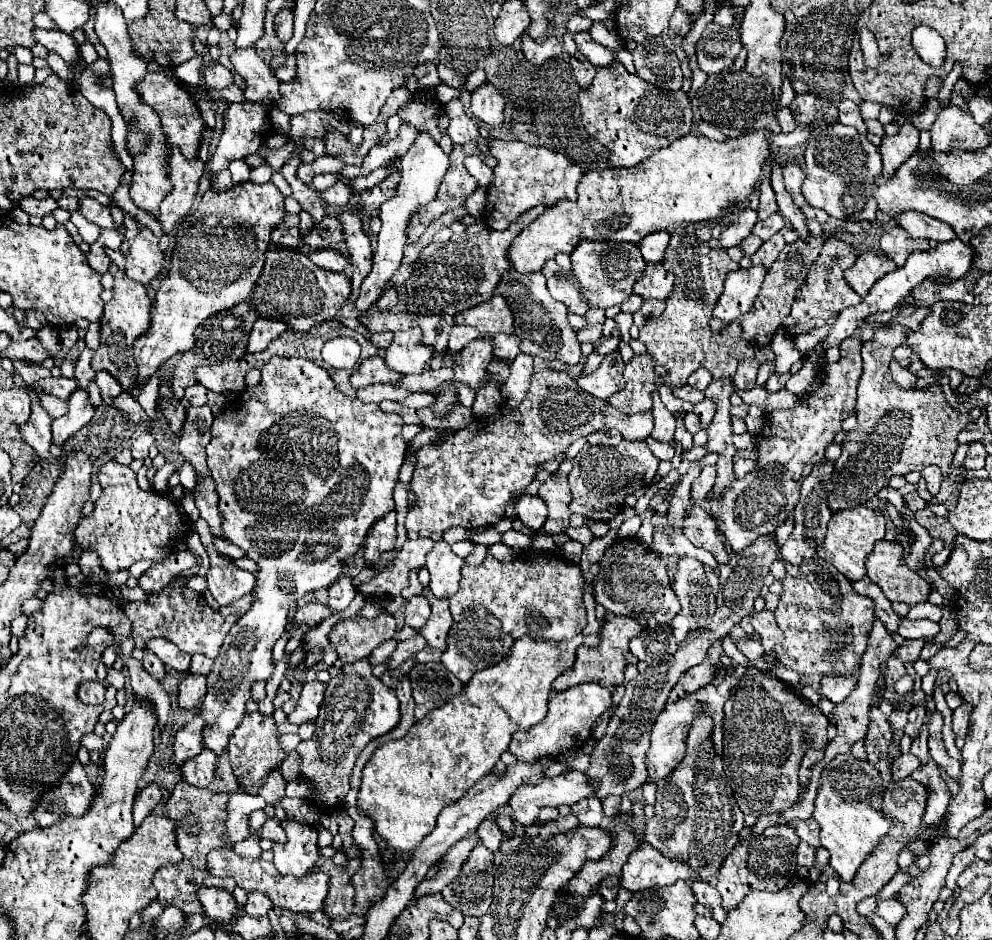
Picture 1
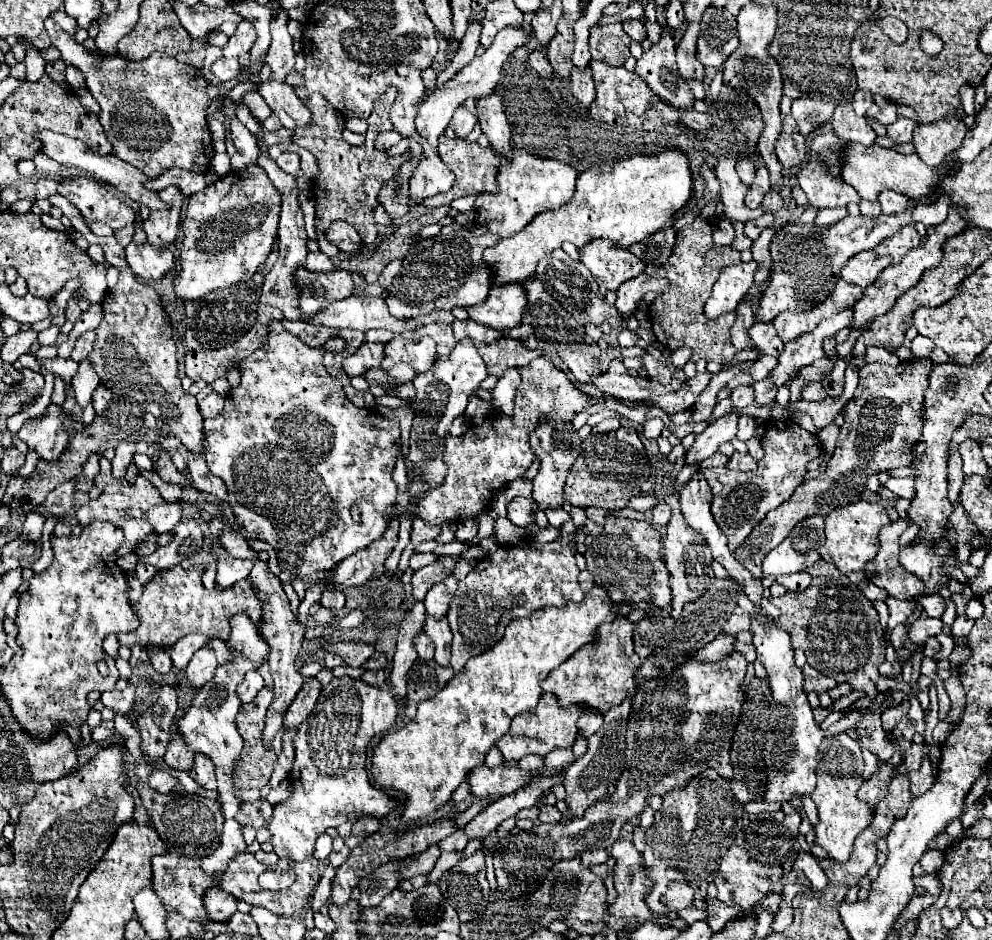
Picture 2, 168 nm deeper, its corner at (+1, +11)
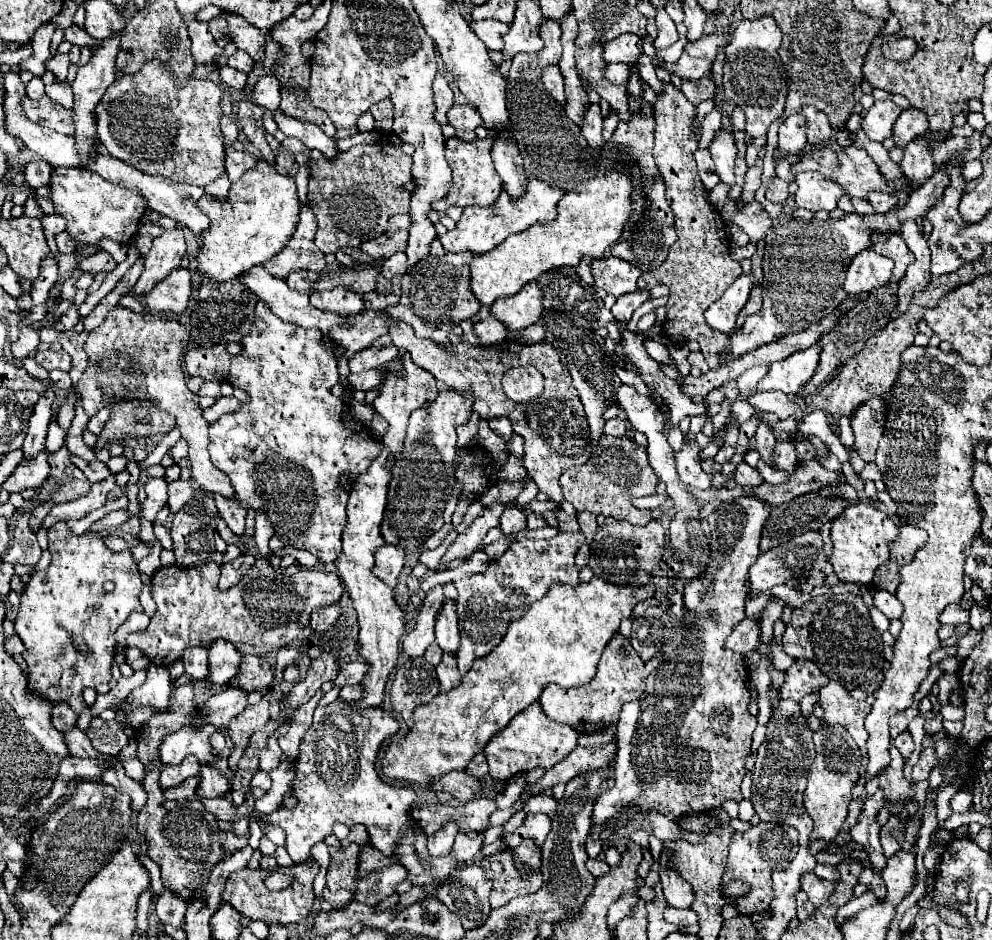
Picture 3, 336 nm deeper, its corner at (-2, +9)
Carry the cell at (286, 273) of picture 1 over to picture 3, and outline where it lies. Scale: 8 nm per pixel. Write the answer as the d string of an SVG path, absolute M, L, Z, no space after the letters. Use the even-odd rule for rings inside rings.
M334 287L330 291L314 291L310 295L310 303L316 309L342 313L342 315L356 315L362 313L362 295L354 293L348 287Z

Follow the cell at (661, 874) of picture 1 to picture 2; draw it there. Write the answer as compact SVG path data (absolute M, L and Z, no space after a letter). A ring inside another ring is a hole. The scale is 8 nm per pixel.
M615 841L611 855L615 857L615 889L617 899L609 907L609 913L619 919L637 917L641 923L651 919L651 911L645 907L645 895L651 891L651 879L643 871L643 857L637 853L631 841Z

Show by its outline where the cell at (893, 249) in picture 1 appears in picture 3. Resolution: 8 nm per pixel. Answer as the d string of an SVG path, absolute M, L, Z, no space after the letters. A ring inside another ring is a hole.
M900 233L890 235L884 243L876 243L874 251L878 255L886 255L894 261L894 279L902 279L904 273L906 273L906 267L914 261L914 253L910 253L910 249L902 241Z

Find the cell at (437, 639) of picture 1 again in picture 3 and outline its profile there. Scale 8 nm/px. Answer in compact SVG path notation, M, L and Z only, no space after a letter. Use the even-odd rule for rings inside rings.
M444 653L440 665L436 667L438 681L440 681L440 691L450 691L460 685L460 671L456 667L456 657L452 653Z

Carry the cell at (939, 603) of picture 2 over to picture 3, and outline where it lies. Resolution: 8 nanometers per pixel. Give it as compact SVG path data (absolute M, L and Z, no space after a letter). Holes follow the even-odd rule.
M948 605L944 611L942 611L942 617L940 617L940 623L968 623L968 611L962 609L960 605Z

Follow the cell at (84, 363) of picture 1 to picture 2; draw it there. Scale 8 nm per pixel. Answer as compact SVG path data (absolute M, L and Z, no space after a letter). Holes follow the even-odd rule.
M87 359L81 361L79 371L71 381L75 401L81 409L85 409L91 403L91 397L93 397L97 385L99 385L99 377L95 377L95 371L91 371L91 363L87 363Z

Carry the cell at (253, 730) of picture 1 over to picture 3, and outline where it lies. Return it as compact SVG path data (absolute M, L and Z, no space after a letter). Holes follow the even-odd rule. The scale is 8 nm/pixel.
M264 697L258 705L248 705L238 717L234 717L234 721L230 721L228 731L232 737L232 753L228 757L228 765L230 769L236 769L238 761L242 759L242 753L246 749L246 745L250 743L250 737L254 735L254 731L262 729L262 725L266 725L270 721L270 701Z

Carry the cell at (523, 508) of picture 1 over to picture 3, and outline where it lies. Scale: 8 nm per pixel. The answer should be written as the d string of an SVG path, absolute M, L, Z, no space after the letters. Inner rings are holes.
M508 505L500 517L500 527L504 533L520 533L526 529L526 513L514 505Z

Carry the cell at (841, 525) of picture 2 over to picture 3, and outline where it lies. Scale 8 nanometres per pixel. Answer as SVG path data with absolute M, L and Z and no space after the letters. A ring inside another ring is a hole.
M858 503L848 507L842 515L838 515L832 521L832 555L830 563L834 565L834 573L840 581L852 581L852 583L864 583L870 585L874 571L888 561L888 541L894 541L898 535L896 523L880 509L874 509L872 505Z

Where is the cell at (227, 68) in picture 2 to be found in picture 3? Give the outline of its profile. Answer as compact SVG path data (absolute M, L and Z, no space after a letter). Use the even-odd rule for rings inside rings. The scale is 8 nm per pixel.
M224 65L224 67L220 67L220 75L222 75L222 79L224 79L230 87L234 87L234 89L238 89L238 91L242 91L242 89L246 87L248 75L242 73L242 71L238 71L238 69L232 69L232 67Z

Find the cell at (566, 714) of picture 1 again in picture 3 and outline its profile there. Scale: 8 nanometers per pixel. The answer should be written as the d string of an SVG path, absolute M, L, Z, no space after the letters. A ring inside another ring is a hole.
M536 701L526 711L518 713L518 717L510 721L506 731L498 733L498 737L494 737L490 745L486 745L484 755L490 765L490 775L494 779L510 779L534 767L550 769L554 763L562 761L576 745L578 745L578 731L570 729L570 725L558 725L556 721L550 721L550 717L542 713L542 707Z

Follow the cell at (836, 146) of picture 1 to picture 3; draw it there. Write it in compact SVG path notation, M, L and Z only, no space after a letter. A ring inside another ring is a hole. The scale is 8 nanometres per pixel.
M798 173L796 185L796 205L808 211L832 211L838 207L838 199L846 195L846 191L840 185L834 185L834 181L824 179L818 173Z

